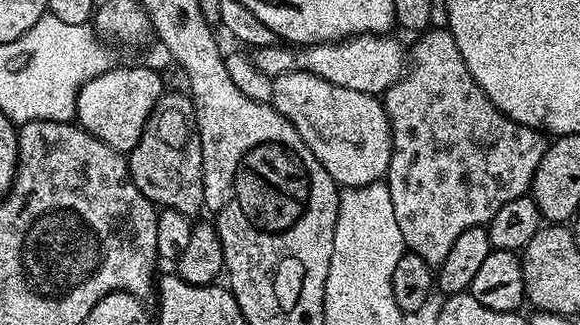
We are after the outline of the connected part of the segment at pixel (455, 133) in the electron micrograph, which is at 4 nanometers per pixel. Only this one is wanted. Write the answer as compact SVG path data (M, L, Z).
M435 27L425 30L419 36L421 39L410 47L410 66L382 96L392 130L386 182L390 201L394 201L394 217L398 217L405 248L422 257L433 269L446 261L446 253L450 253L450 245L454 245L458 233L487 225L506 201L529 194L546 146L545 136L537 128L515 123L496 108L478 81L474 81L466 61L462 61L458 41L454 41L451 31Z

